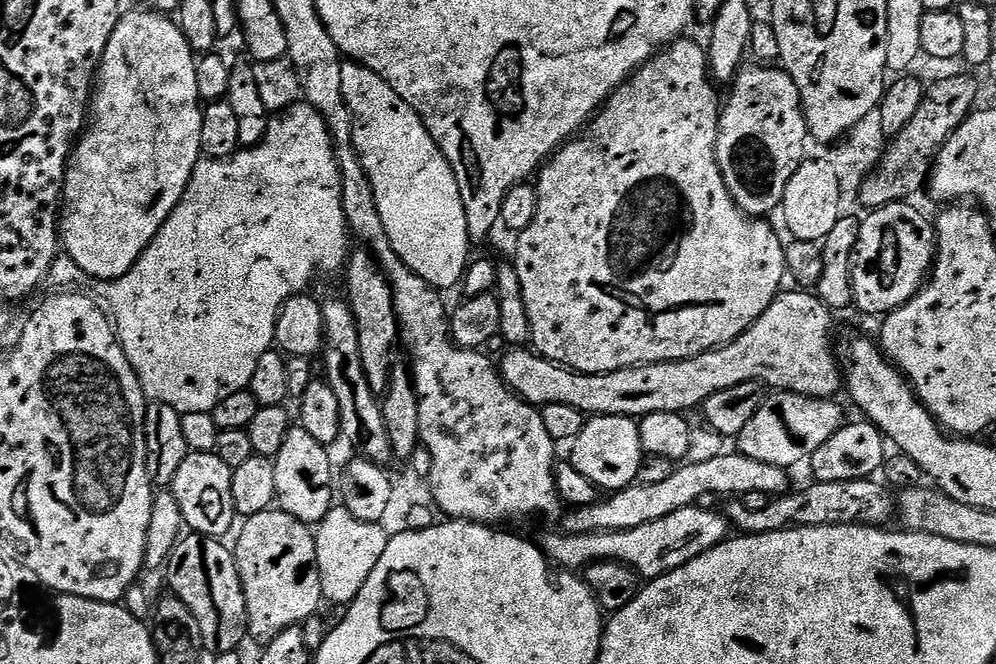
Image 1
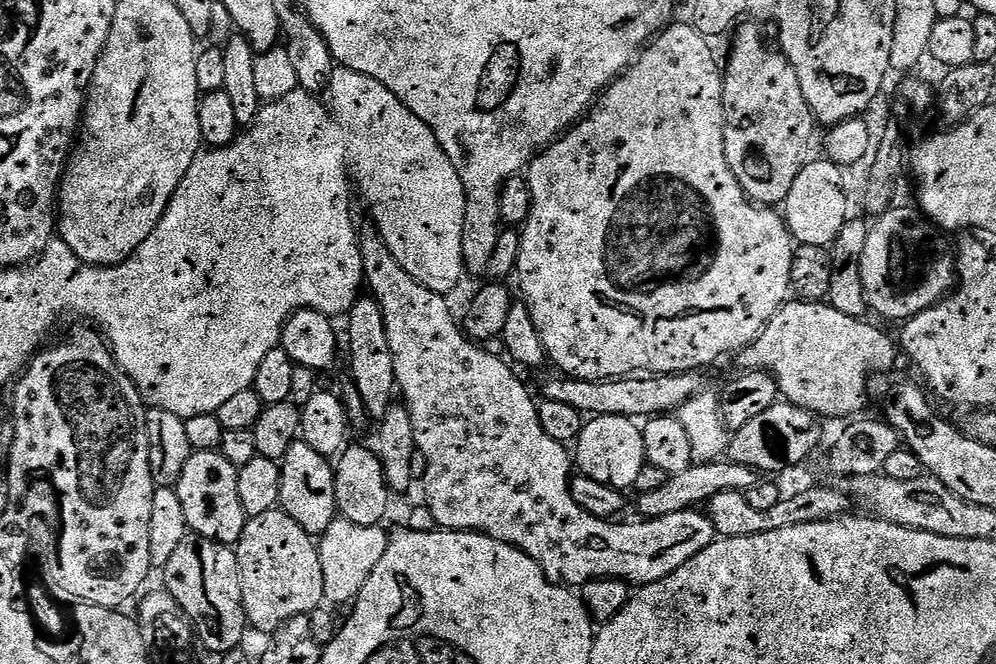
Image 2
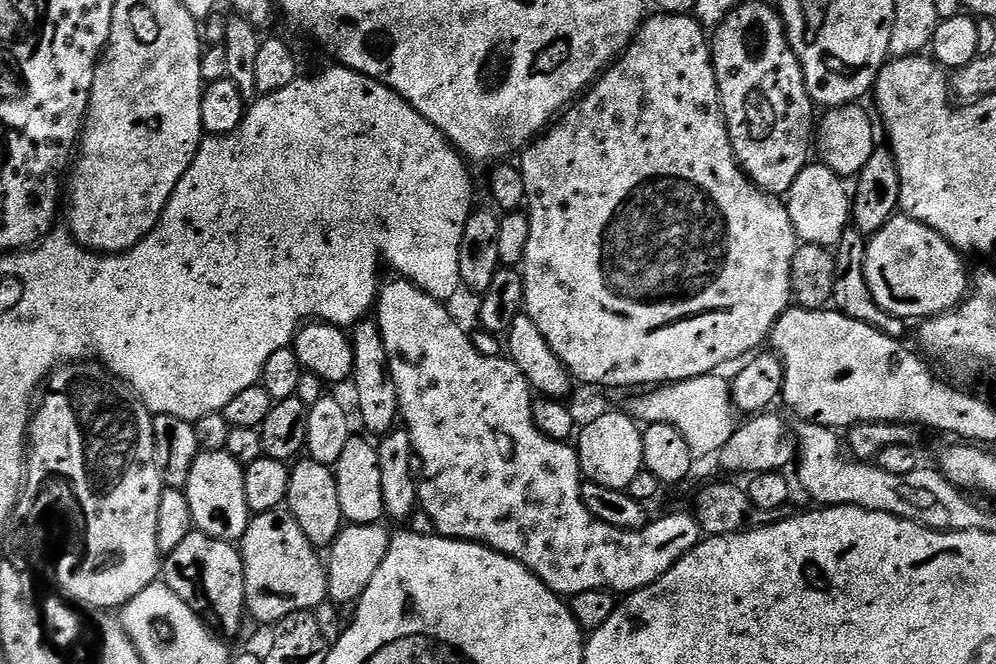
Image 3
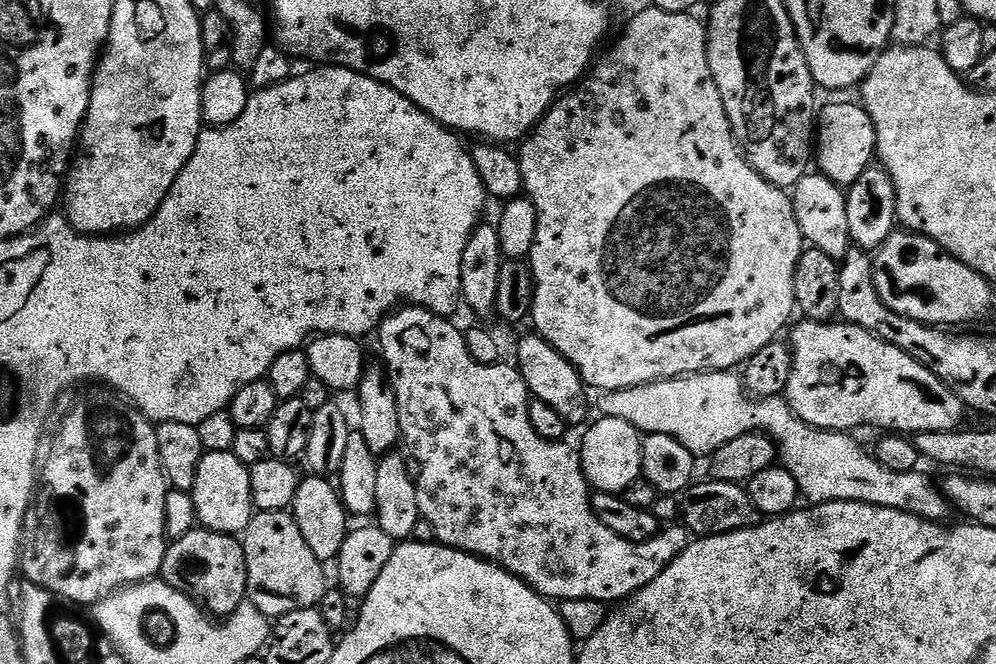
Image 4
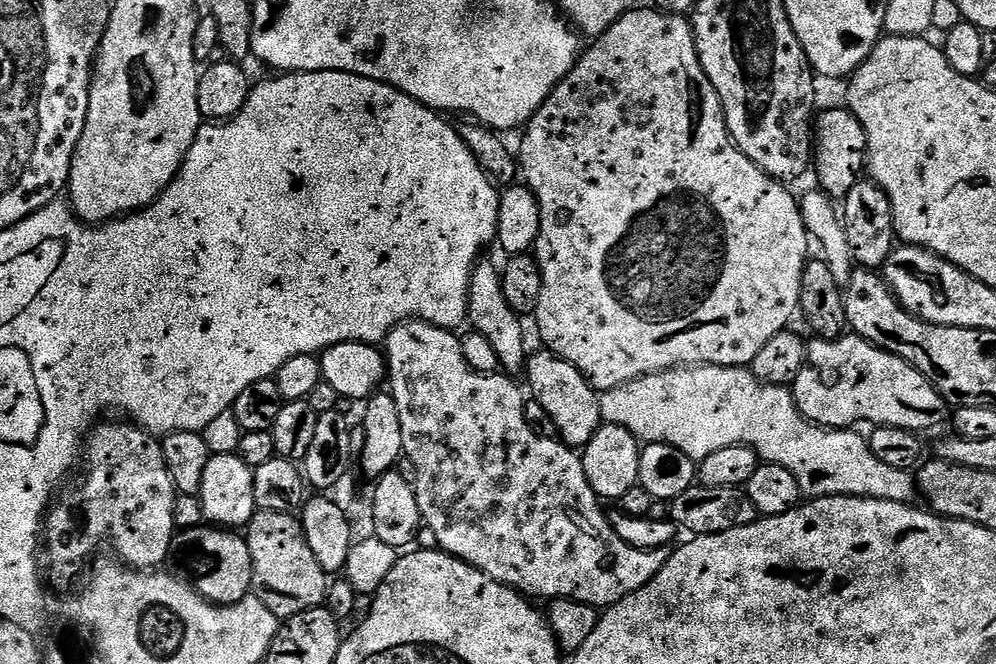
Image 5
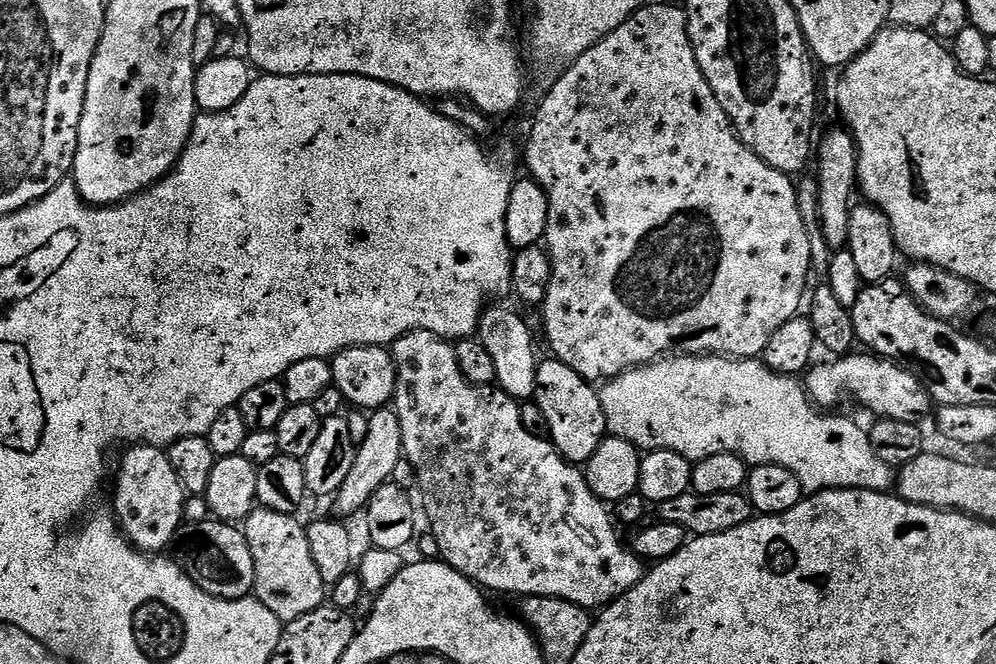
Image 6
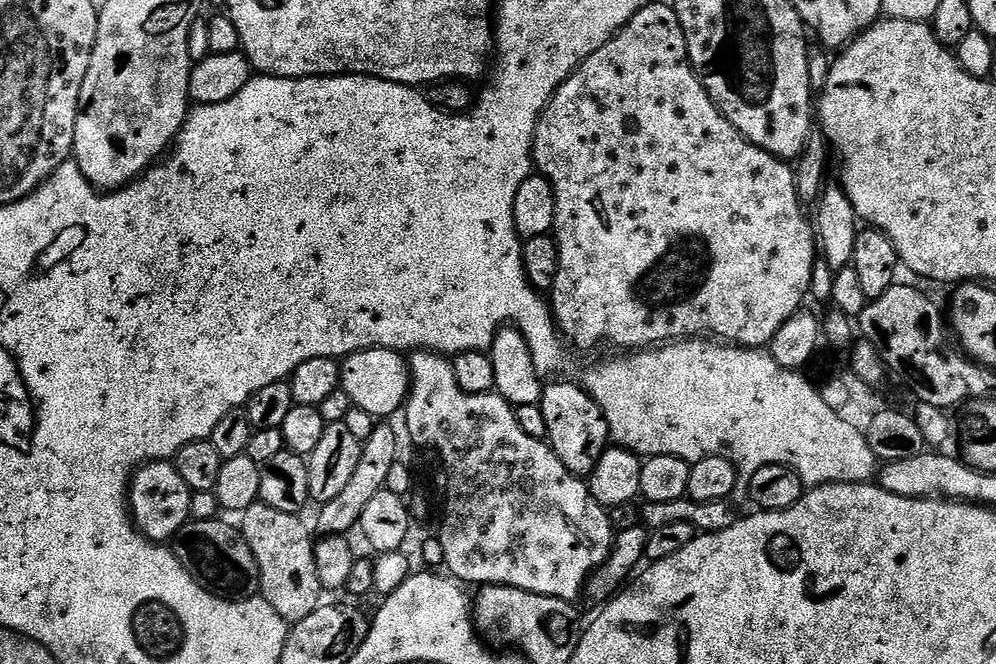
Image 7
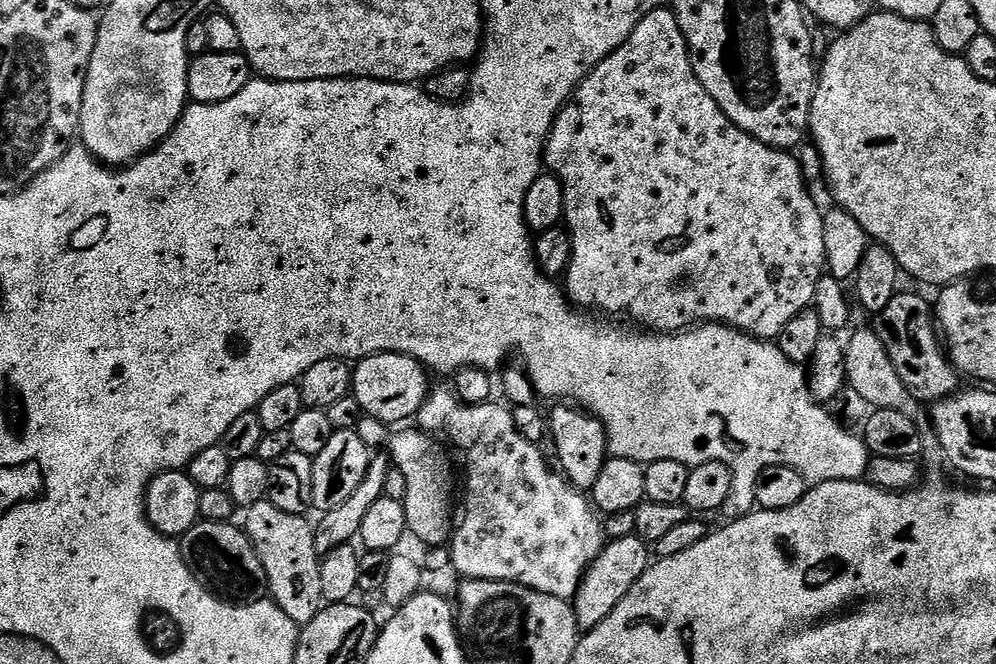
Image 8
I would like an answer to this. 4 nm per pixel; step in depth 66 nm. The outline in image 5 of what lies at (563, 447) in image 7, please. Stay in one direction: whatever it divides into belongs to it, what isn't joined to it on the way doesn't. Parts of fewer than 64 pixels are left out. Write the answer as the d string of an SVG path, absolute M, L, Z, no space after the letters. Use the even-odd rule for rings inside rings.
M533 351L526 360L527 391L531 399L541 403L550 414L559 439L568 447L583 448L603 424L603 403L599 393L572 363L566 362L553 352L539 351Z

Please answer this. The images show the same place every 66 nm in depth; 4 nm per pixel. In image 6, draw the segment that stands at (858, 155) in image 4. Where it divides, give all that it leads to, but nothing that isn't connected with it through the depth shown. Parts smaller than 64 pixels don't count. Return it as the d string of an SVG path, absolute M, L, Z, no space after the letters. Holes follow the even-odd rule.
M843 126L832 128L824 137L819 137L814 148L814 164L816 168L816 184L820 187L820 218L818 225L825 242L832 250L844 250L848 246L850 220L854 199L852 188L857 187L856 171L858 170L858 154L856 140L851 132Z

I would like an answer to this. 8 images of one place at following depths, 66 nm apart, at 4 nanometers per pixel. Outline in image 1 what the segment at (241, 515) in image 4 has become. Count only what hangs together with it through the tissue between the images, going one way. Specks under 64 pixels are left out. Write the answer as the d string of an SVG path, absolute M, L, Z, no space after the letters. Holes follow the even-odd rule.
M193 452L178 467L170 485L172 497L184 514L184 523L193 533L201 536L227 537L232 523L238 520L234 496L234 469L215 452Z

